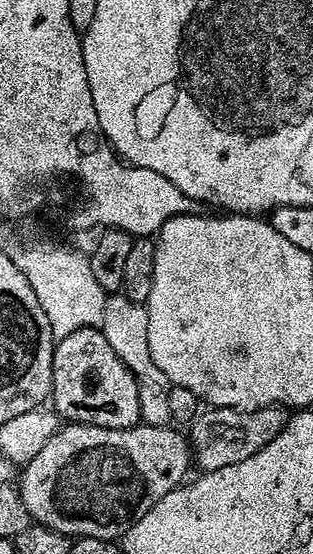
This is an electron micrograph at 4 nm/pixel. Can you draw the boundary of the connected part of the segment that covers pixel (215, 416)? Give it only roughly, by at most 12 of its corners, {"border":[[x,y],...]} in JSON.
{"border":[[283,407],[201,410],[190,450],[201,472],[258,453],[289,421]]}

